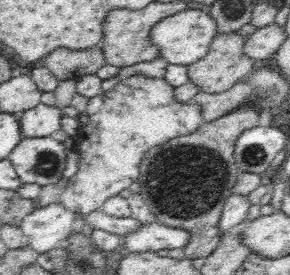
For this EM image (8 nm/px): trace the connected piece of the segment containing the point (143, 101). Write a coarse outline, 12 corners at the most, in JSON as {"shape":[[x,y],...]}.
{"shape":[[164,78],[103,93],[75,135],[59,203],[101,209],[139,182],[151,148],[195,133],[202,107]]}

